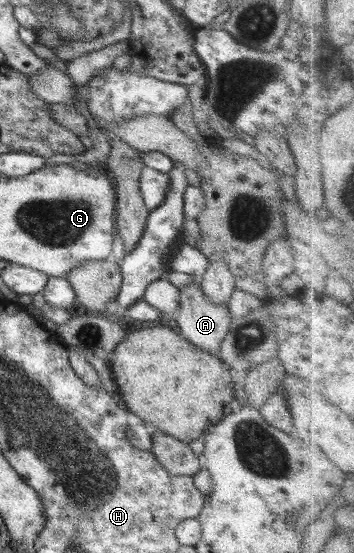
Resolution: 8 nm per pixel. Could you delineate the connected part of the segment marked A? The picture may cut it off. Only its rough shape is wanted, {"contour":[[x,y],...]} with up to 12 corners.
{"contour":[[200,282],[182,287],[181,336],[218,352],[232,323],[228,303],[214,305]]}

